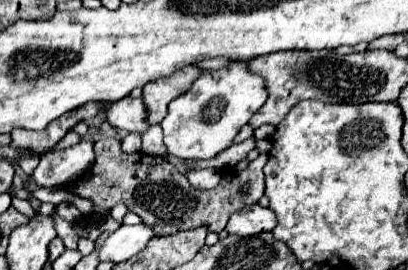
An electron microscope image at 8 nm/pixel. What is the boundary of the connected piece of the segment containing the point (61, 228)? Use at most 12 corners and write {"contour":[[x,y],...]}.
{"contour":[[51,213],[66,249],[77,249],[79,236],[71,223]]}

